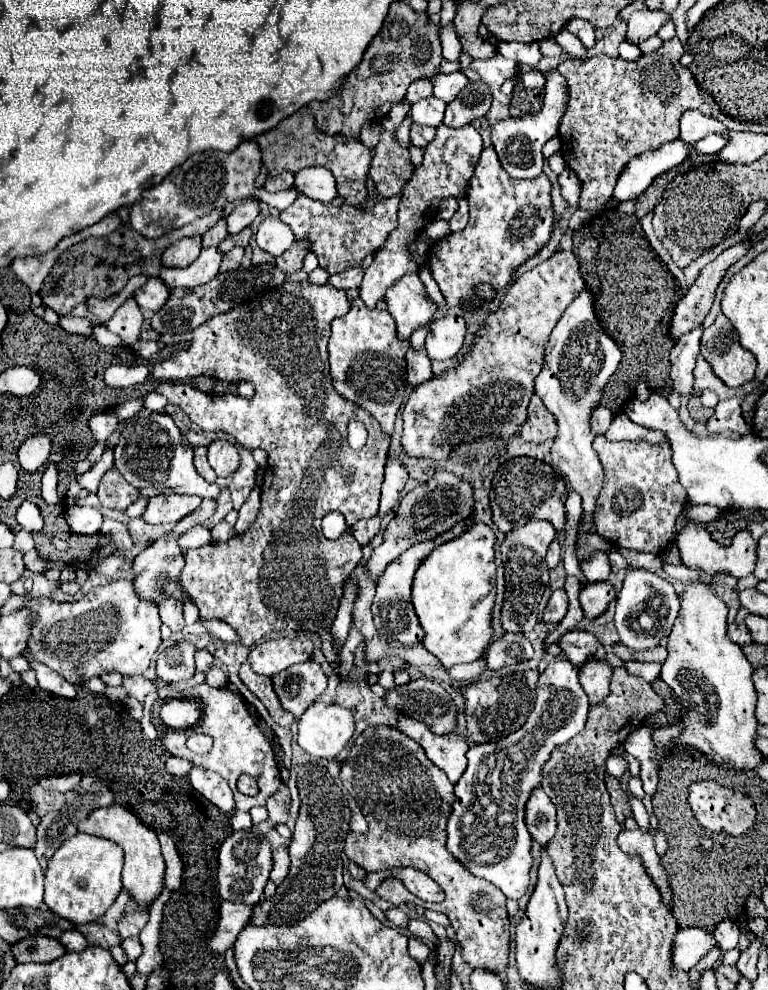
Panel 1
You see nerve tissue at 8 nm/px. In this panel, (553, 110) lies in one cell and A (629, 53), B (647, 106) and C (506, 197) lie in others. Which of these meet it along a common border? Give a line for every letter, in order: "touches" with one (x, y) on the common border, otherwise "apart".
A: apart
B: touches (566, 99)
C: touches (507, 172)

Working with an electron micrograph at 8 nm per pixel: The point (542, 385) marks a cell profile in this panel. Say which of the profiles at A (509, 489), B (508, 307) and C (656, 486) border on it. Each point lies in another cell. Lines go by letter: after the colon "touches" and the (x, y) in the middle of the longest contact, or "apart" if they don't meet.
A: touches (561, 475)
B: touches (548, 339)
C: touches (602, 483)

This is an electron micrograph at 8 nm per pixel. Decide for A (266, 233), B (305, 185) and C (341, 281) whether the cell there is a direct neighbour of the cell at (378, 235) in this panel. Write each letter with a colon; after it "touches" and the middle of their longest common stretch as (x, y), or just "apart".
A: touches (288, 226)
B: touches (314, 199)
C: touches (345, 269)

